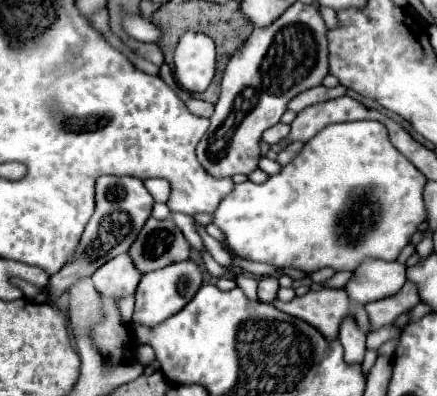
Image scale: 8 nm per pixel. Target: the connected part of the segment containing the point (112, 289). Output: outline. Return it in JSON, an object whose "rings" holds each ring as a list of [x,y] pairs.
{"rings":[[[124,253],[124,255],[114,257],[106,265],[102,265],[92,275],[92,281],[94,281],[94,287],[98,293],[120,301],[134,293],[140,277],[142,275],[136,269],[136,265],[132,265],[132,259],[128,257],[128,253]]]}

